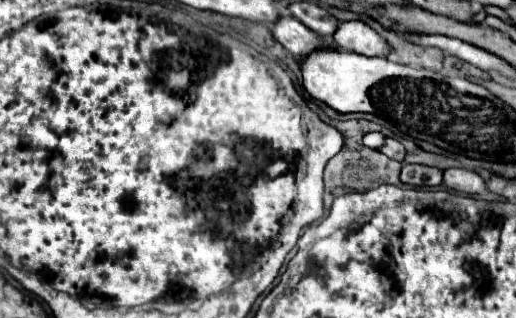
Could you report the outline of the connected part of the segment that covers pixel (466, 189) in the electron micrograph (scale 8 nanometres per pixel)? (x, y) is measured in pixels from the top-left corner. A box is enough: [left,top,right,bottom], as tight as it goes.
[442,169,486,195]

